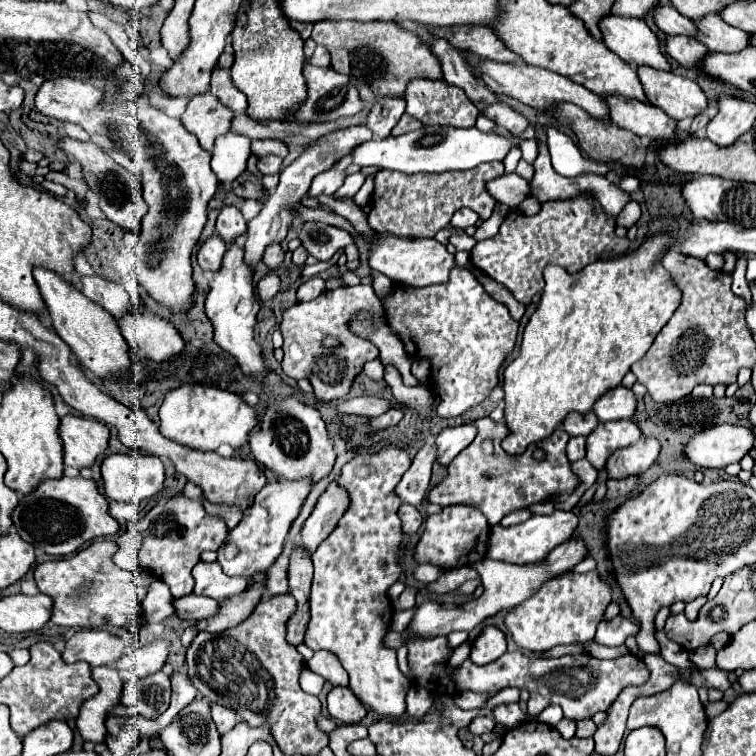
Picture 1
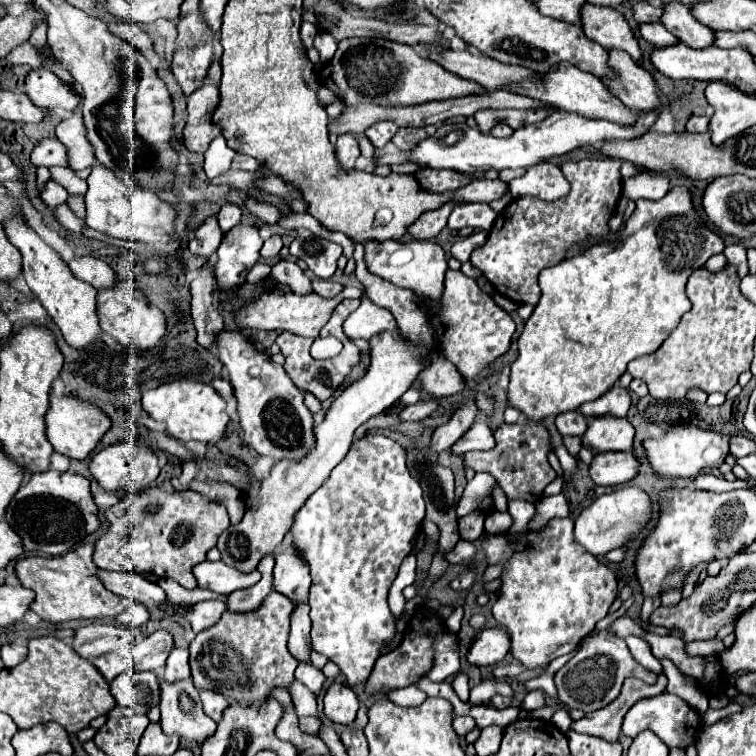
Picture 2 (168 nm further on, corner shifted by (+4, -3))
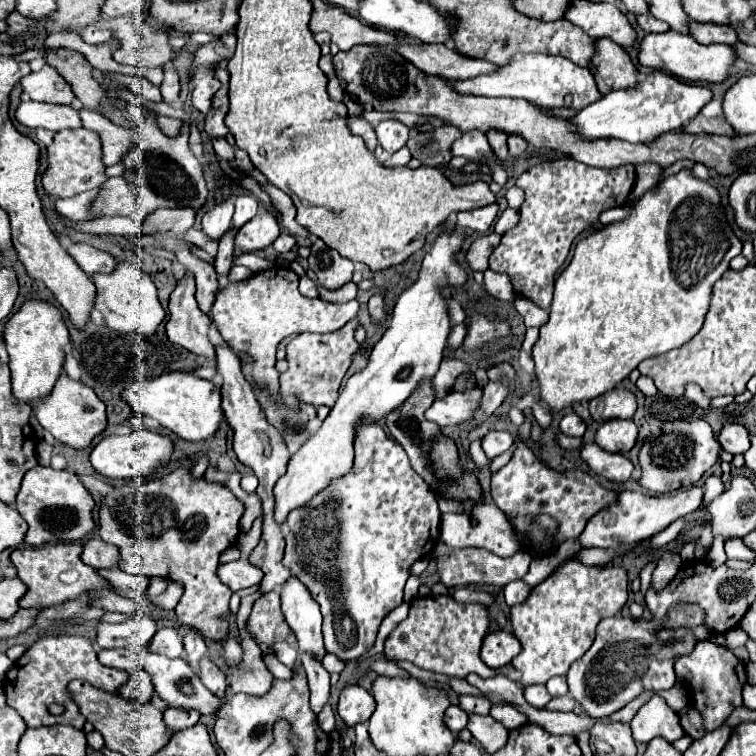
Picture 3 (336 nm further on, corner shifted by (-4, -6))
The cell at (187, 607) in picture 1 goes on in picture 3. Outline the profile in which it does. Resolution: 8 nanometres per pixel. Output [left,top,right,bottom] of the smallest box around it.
[81,538,119,570]

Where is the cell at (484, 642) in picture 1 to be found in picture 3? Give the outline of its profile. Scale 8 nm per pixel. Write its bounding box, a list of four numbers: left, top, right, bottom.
[481,630,521,670]

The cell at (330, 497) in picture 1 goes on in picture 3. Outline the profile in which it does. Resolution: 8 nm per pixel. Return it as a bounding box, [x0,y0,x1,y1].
[281,576,325,660]

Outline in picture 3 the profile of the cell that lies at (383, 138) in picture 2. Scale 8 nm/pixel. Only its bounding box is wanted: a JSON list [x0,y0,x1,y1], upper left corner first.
[375,120,409,154]

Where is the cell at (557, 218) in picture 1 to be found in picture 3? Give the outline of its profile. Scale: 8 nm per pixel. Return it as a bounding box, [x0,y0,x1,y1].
[489,158,635,310]

